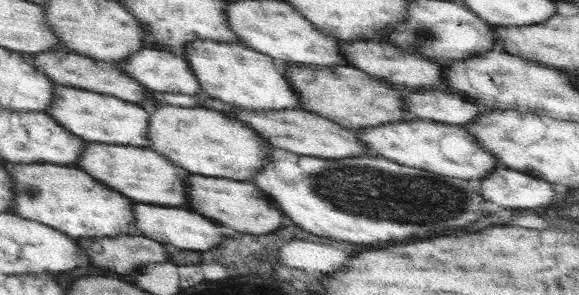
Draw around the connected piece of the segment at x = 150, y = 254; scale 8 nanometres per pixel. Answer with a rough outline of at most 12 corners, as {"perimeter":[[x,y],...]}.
{"perimeter":[[143,235],[86,237],[90,265],[130,274],[171,262],[168,245]]}

